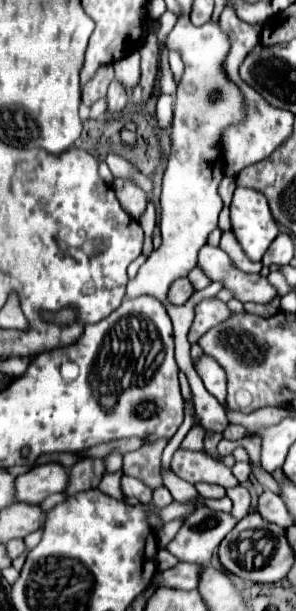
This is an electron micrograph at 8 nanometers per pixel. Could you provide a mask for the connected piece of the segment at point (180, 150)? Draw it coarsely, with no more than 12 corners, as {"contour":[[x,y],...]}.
{"contour":[[220,20],[184,26],[162,246],[124,300],[198,266],[218,226],[222,132],[246,120]]}

